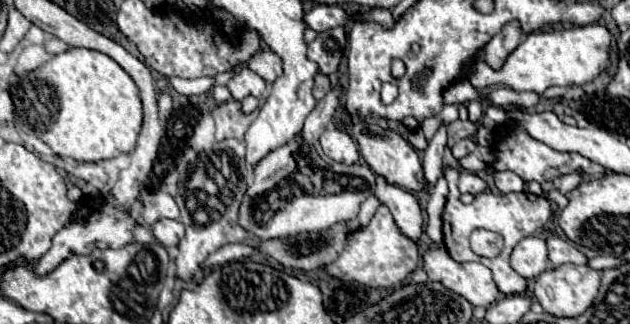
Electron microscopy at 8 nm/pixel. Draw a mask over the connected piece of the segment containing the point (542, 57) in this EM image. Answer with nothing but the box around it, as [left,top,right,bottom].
[469,24,611,94]

